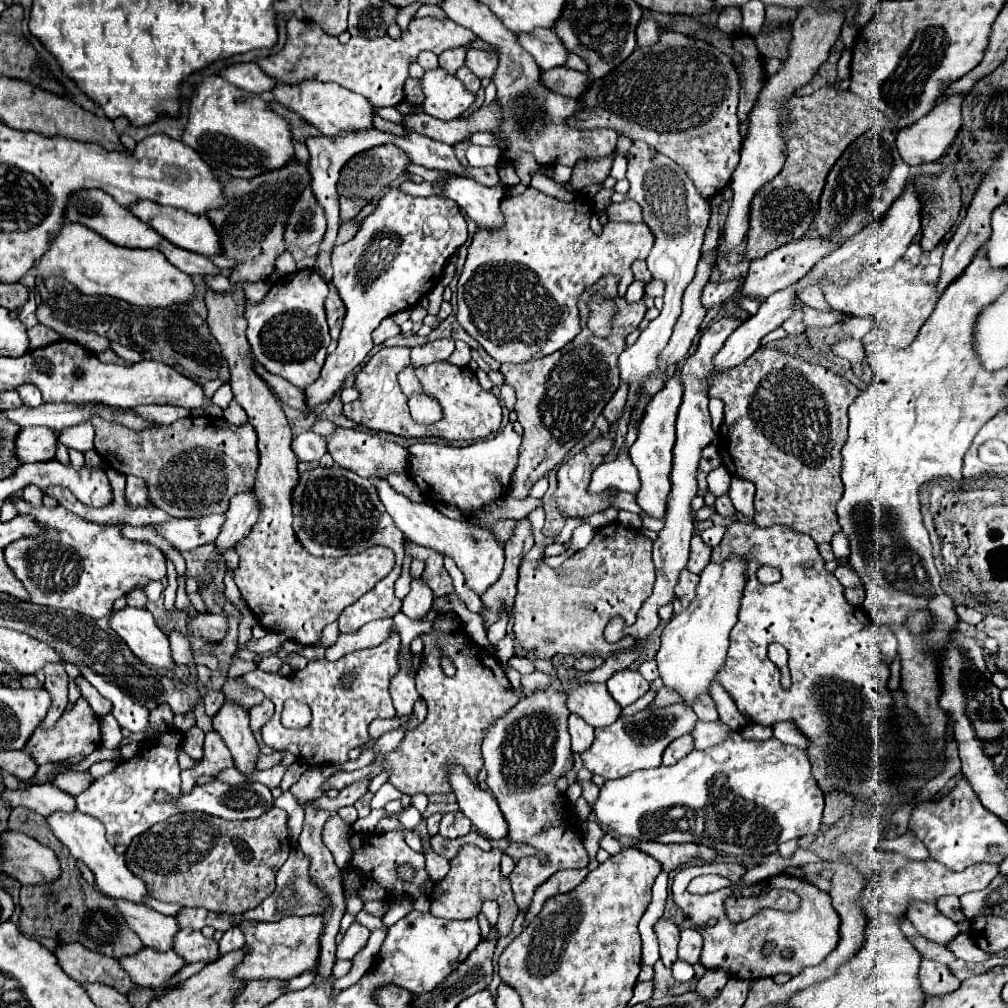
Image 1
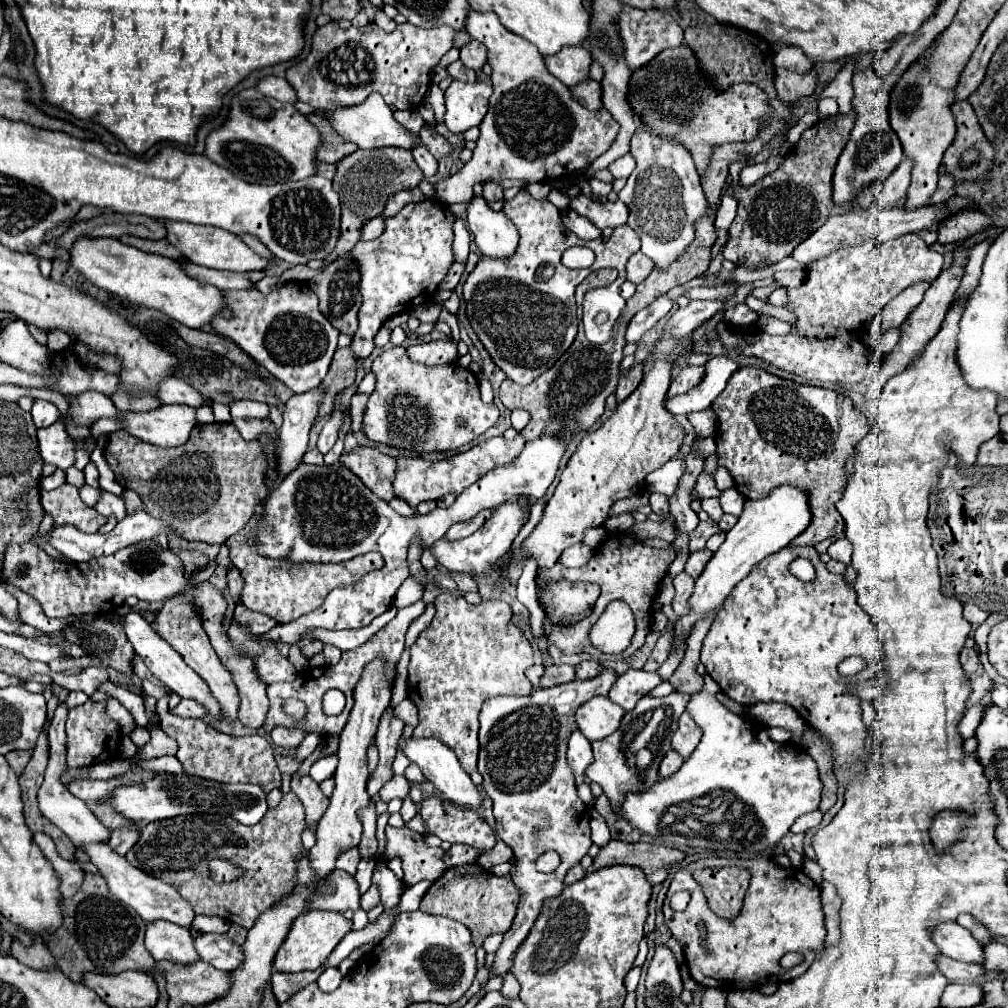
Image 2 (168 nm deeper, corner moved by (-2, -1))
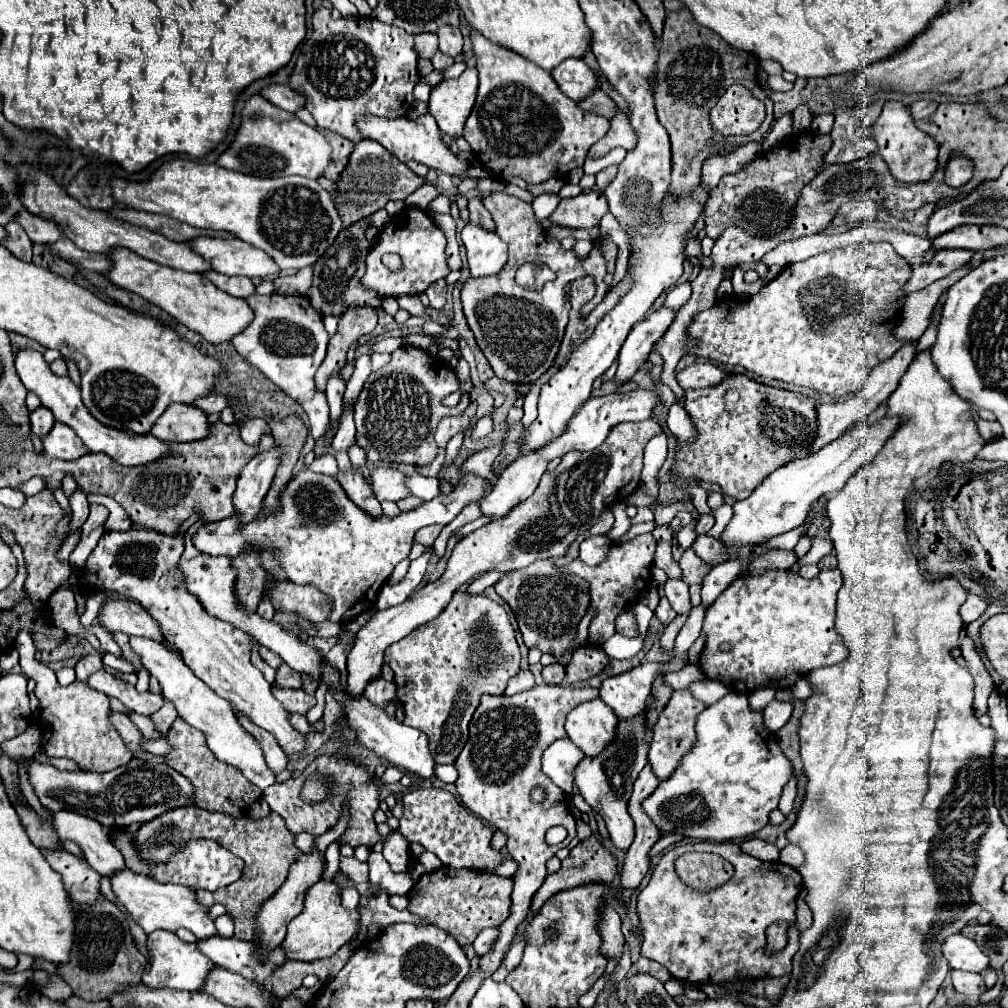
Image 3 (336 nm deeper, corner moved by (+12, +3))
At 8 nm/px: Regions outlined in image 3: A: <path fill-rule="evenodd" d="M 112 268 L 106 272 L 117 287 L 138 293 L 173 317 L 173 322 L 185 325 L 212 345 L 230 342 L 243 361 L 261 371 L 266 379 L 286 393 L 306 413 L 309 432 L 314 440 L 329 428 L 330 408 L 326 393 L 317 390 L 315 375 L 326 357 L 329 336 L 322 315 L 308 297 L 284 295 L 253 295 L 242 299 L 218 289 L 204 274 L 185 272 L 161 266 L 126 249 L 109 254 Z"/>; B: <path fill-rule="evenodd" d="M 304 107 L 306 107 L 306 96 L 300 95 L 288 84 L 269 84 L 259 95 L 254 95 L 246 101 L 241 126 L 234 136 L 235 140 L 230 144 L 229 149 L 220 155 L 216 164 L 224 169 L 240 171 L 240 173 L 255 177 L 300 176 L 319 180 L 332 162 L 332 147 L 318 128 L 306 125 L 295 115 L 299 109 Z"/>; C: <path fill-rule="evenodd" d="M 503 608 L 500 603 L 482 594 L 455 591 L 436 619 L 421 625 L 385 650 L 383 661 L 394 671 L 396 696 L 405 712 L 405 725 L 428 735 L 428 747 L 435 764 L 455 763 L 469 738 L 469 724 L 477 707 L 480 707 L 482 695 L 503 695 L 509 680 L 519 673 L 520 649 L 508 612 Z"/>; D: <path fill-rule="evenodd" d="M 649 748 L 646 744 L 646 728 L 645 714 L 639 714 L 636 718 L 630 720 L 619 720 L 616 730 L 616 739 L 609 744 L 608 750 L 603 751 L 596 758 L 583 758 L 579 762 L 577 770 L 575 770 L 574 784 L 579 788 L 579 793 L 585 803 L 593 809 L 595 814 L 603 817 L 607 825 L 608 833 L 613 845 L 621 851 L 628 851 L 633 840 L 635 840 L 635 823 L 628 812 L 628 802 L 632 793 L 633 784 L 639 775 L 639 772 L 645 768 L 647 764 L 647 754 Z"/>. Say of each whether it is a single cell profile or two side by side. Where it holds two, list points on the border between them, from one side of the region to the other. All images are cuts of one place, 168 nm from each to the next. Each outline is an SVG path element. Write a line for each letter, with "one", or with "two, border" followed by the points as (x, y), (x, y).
A: two, border (246, 299), (246, 303), (254, 316), (251, 322), (229, 341)
B: two, border (259, 94), (283, 110), (295, 113)
C: one
D: one

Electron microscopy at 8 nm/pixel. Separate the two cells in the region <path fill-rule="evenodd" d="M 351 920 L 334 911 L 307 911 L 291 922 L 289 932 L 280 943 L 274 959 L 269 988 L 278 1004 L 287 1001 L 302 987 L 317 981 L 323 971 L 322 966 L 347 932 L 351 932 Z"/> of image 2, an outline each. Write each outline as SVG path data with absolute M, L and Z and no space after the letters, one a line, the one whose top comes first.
M307 911L296 917L293 922L291 922L291 927L289 932L280 943L279 949L276 951L274 959L272 959L272 972L278 973L296 973L301 971L315 971L322 968L326 959L338 943L341 942L344 935L347 932L351 932L352 923L351 920L347 920L343 914L334 911Z
M322 968L315 971L301 971L296 973L278 973L272 972L270 977L269 988L272 989L273 995L278 1004L287 1001L302 987L310 985L317 981L323 971Z

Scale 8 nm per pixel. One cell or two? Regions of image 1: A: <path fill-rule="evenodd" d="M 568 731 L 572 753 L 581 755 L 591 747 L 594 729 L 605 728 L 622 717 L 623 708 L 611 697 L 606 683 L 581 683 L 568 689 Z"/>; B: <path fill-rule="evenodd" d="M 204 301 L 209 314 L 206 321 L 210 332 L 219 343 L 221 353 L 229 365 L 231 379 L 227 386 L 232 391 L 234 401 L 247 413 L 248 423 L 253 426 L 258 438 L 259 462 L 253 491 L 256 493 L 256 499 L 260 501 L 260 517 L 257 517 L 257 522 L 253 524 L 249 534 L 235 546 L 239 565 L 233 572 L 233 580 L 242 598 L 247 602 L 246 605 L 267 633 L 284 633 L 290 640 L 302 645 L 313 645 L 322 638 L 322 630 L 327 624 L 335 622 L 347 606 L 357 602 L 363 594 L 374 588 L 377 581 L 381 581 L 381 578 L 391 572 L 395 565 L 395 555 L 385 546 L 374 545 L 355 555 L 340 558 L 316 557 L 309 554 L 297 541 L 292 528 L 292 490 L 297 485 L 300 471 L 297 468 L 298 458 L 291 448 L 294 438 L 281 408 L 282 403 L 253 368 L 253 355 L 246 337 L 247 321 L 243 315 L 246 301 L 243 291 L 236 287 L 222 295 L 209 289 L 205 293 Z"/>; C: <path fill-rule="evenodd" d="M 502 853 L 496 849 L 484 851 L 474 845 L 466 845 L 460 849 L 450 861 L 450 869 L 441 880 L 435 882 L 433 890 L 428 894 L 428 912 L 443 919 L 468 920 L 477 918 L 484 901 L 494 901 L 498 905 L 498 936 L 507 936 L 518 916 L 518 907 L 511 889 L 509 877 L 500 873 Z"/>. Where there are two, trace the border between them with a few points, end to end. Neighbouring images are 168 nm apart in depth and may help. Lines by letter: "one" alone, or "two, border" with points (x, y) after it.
A: two, border (570, 713), (575, 713), (594, 728)
B: one
C: one

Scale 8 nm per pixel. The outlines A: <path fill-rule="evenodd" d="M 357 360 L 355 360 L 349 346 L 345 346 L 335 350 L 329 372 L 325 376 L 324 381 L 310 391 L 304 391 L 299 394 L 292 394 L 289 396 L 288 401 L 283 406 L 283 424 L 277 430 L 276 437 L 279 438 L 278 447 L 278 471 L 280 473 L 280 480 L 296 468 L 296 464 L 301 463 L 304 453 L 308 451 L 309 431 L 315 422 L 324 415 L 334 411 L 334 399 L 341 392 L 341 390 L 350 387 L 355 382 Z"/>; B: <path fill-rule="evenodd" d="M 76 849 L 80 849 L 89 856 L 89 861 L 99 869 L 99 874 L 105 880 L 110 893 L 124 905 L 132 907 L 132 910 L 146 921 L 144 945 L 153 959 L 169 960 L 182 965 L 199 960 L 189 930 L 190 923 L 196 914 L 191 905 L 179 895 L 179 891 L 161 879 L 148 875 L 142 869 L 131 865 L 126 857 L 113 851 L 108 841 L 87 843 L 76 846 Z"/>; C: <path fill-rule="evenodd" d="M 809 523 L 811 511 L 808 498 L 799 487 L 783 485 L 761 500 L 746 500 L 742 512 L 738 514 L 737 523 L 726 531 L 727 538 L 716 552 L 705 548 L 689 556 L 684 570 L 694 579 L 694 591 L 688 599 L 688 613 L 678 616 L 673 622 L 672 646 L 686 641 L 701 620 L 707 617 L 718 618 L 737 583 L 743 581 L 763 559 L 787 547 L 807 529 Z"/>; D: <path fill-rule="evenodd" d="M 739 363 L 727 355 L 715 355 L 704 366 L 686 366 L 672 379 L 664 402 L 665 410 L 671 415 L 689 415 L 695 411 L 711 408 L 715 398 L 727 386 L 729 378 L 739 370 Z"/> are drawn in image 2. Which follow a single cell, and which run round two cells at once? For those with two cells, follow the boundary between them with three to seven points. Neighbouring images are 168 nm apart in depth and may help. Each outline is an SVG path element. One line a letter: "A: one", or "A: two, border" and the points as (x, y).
A: two, border (322, 384), (325, 389), (325, 396), (318, 409), (317, 416), (319, 418)
B: two, border (146, 923), (156, 919), (164, 919), (179, 925), (185, 925), (188, 928)
C: two, border (714, 552), (705, 566), (694, 580)
D: two, border (704, 366), (702, 376), (694, 386), (682, 394), (666, 399)

